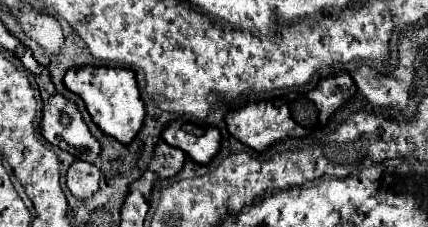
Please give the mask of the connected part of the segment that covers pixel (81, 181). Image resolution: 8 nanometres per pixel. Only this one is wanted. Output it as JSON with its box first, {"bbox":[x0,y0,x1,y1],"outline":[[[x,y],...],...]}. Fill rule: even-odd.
{"bbox":[65,160,101,198],"outline":[[[75,160],[65,174],[67,188],[77,198],[89,198],[99,188],[99,178],[101,178],[99,168],[85,160]]]}

